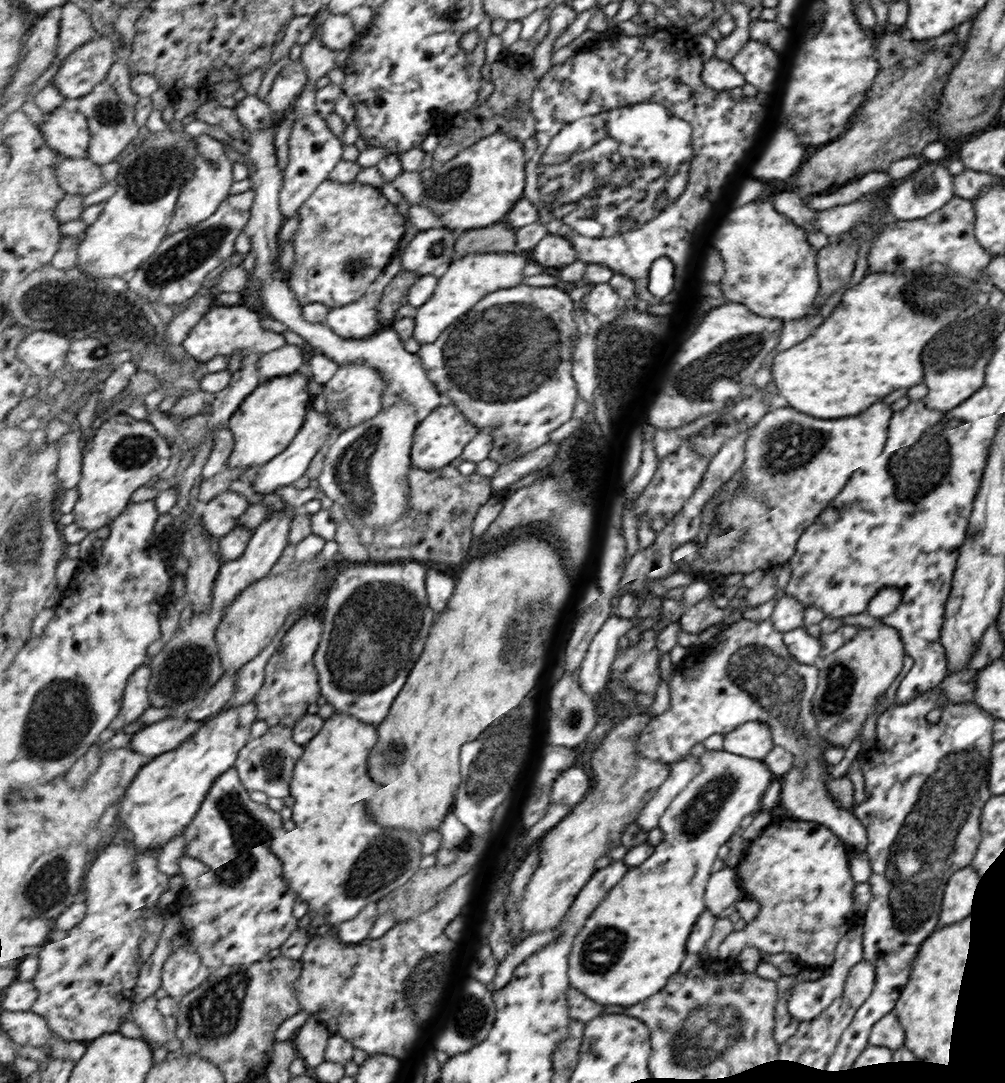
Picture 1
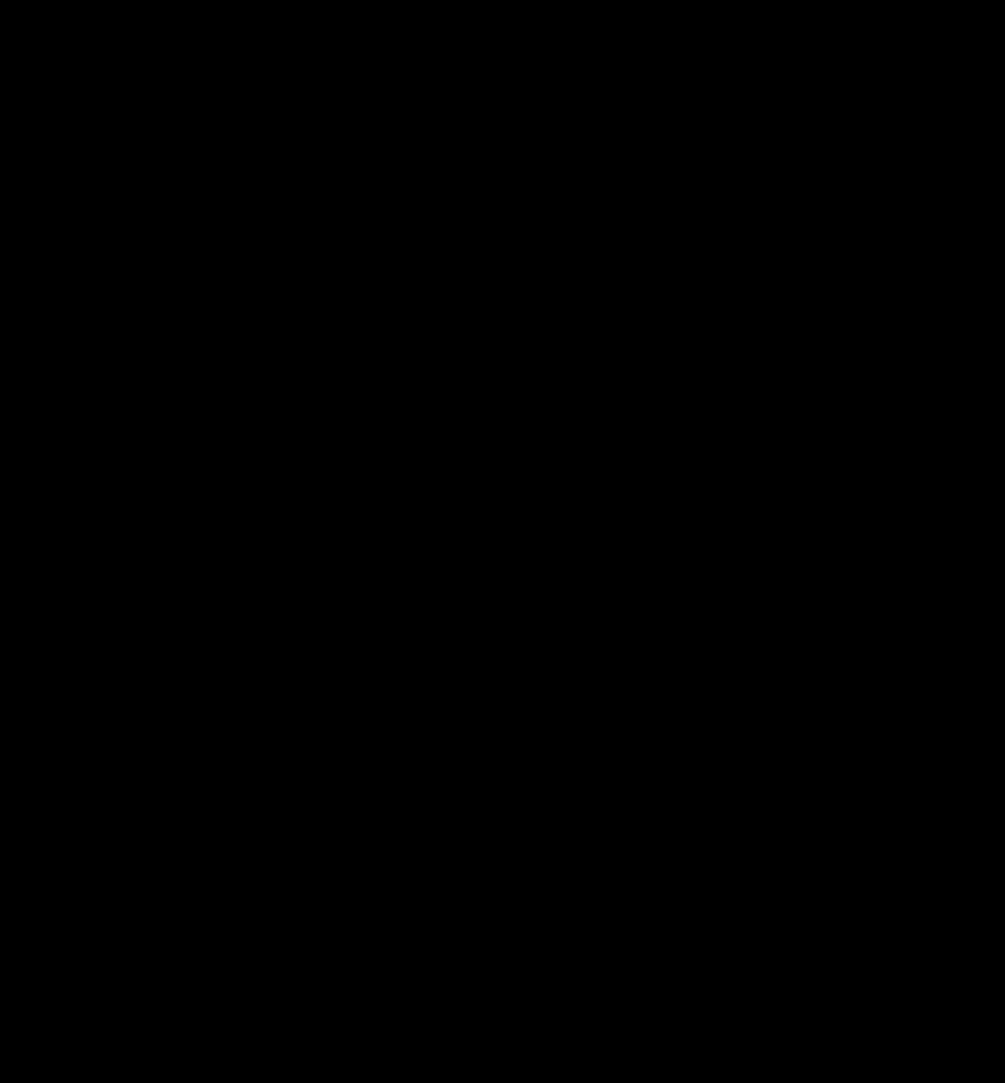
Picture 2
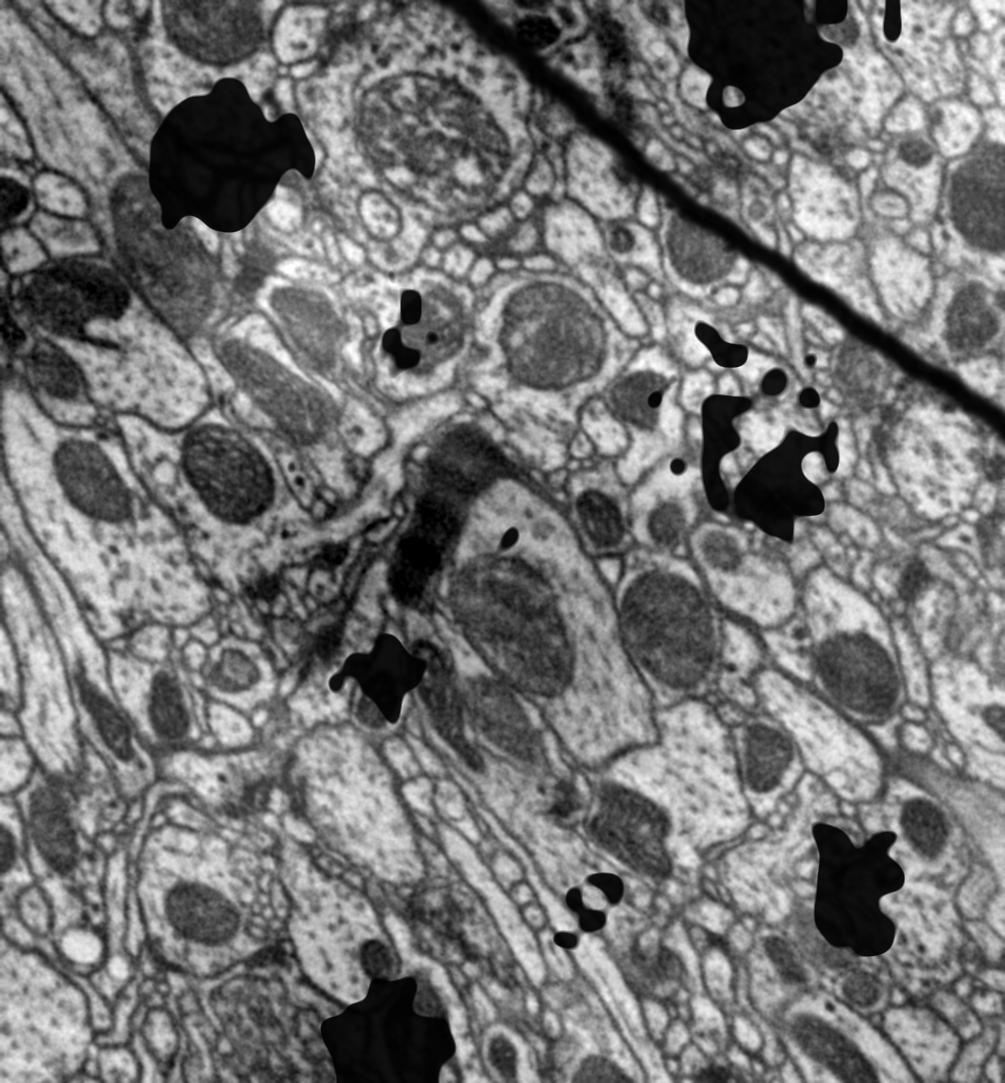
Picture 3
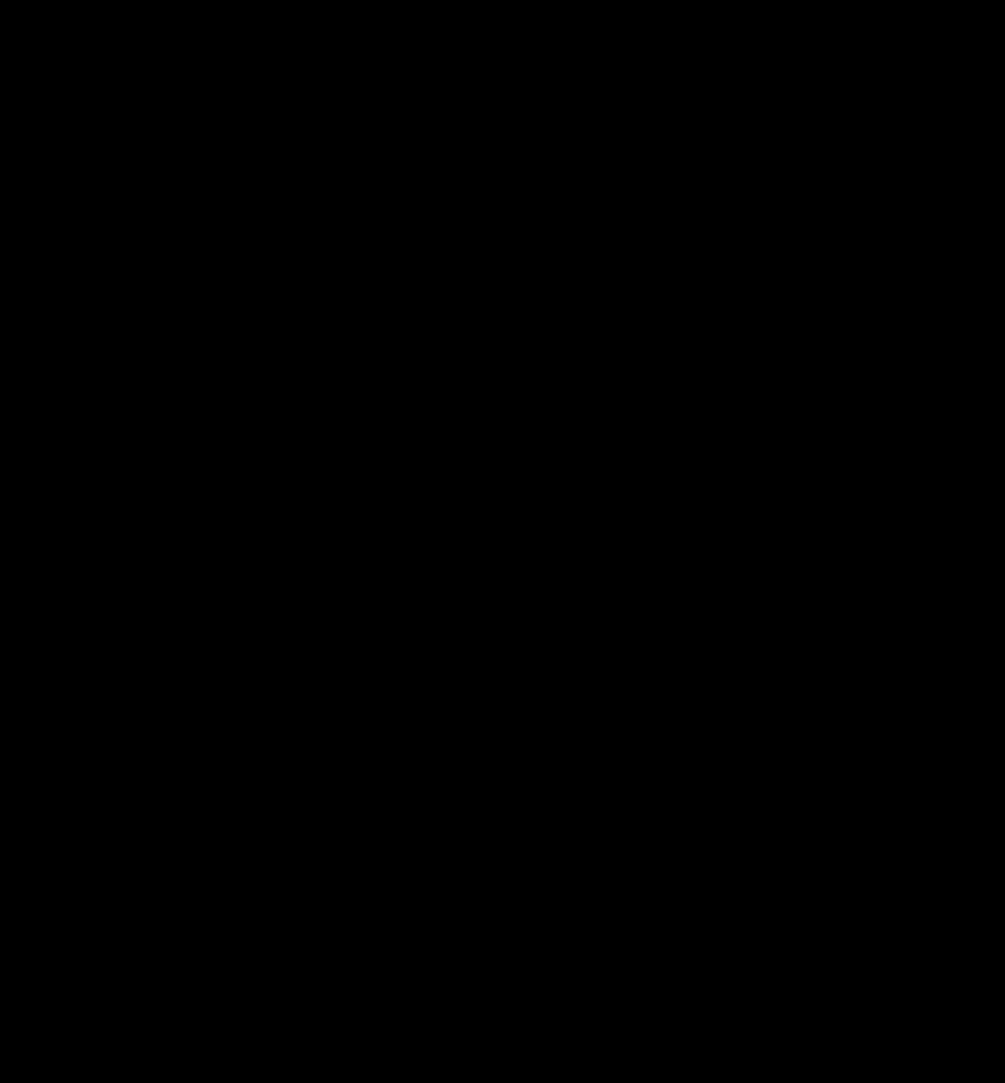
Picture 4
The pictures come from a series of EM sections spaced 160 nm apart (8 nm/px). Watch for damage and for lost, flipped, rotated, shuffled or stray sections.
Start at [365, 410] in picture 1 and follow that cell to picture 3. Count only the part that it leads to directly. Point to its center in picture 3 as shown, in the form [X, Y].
[697, 387]

